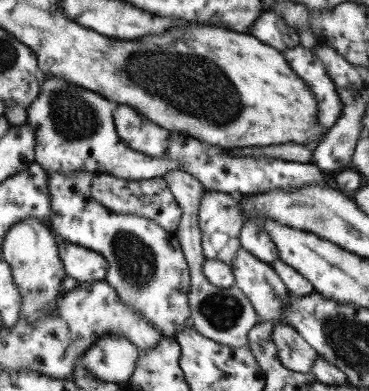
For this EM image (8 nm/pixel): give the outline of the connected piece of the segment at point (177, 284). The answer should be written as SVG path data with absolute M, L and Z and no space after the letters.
M58 172L53 175L48 174L48 191L50 191L50 205L52 205L52 214L49 217L50 227L54 227L68 243L89 248L104 256L108 261L108 274L105 280L114 287L118 297L126 305L134 307L134 311L140 313L146 321L152 324L152 327L160 329L162 336L175 338L182 328L188 326L185 322L190 320L188 293L191 289L189 266L175 231L164 230L150 218L108 210L92 198L91 177L92 174L88 172L76 172L72 176Z

